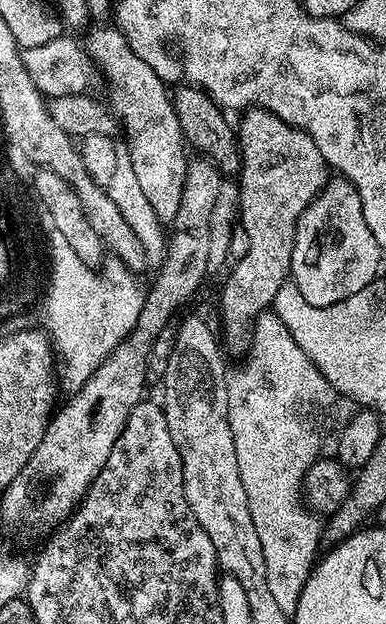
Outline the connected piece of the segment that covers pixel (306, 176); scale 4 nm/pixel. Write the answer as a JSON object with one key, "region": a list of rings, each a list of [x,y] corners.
{"region":[[[250,108],[240,115],[241,127],[235,130],[236,145],[241,148],[241,173],[239,175],[239,230],[245,233],[249,243],[245,255],[233,266],[233,271],[221,286],[221,322],[225,325],[223,346],[226,351],[242,355],[249,349],[250,331],[262,313],[273,305],[275,292],[286,285],[290,277],[291,256],[295,248],[297,221],[303,212],[315,201],[321,189],[331,177],[331,167],[323,160],[323,152],[311,140],[306,130],[295,128],[269,110]]]}

